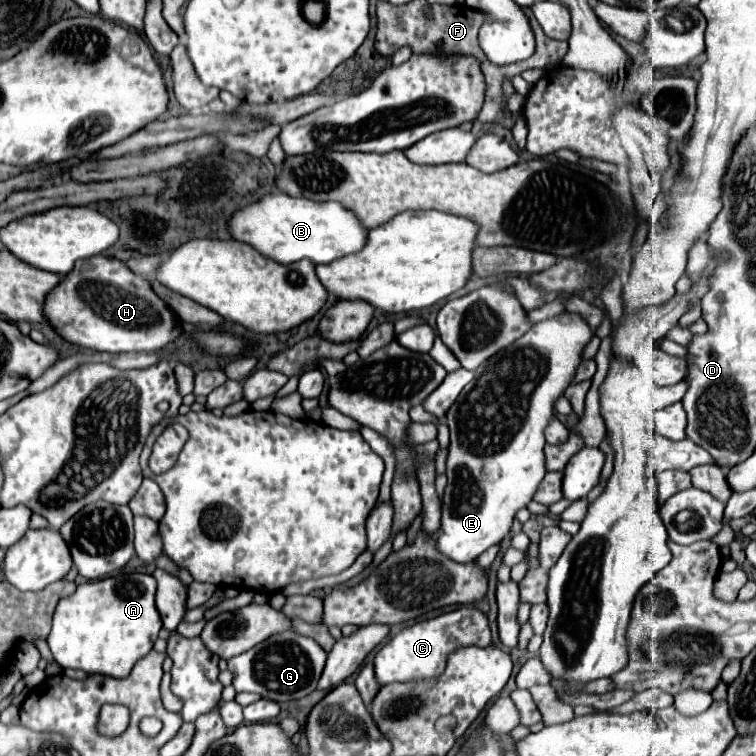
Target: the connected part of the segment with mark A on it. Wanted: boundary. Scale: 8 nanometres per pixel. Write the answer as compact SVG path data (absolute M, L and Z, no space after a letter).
M146 573L116 575L102 581L78 585L78 589L72 595L60 599L52 617L48 645L56 663L62 665L64 669L82 669L86 673L100 673L108 677L128 677L136 661L140 661L144 655L152 651L154 641L158 639L158 631L162 627L160 613L154 605L154 593L156 581L152 575Z

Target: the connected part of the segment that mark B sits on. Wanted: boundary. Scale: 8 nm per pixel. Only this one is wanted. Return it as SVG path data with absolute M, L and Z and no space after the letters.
M270 193L256 205L236 213L232 219L232 237L236 241L252 243L262 255L286 265L300 259L330 263L362 251L368 243L368 227L364 227L362 221L338 201L318 203L304 197L290 197L286 193Z

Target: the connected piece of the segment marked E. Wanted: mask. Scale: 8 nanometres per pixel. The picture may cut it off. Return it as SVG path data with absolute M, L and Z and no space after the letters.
M564 311L562 315L556 315L552 319L540 321L534 325L532 331L528 331L524 337L520 337L518 341L514 341L514 345L510 345L508 349L502 349L500 353L496 353L496 357L490 357L488 361L484 361L484 365L480 365L480 369L476 369L474 379L462 389L462 393L458 395L458 399L454 401L454 405L448 409L446 413L446 423L450 427L450 451L448 451L448 463L446 463L446 475L448 475L448 485L444 489L444 497L442 497L442 519L440 519L440 535L436 539L436 549L446 555L448 559L456 561L456 563L474 563L488 547L498 545L510 531L514 515L518 509L526 507L532 501L532 493L538 489L542 477L544 477L544 427L548 425L548 421L554 417L554 401L564 393L564 389L570 385L572 375L580 363L580 353L584 349L584 345L592 339L592 331L588 329L588 325L584 325L582 317L576 317L576 313L568 313Z

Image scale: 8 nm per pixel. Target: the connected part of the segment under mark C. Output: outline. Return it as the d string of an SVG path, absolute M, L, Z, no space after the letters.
M472 605L442 613L438 617L418 621L410 627L404 627L398 635L394 635L390 641L386 641L380 651L374 657L374 669L376 679L380 685L394 683L394 681L412 681L420 677L434 677L444 671L446 657L452 649L464 647L464 645L478 645L486 647L490 645L490 627L482 611L474 609Z

